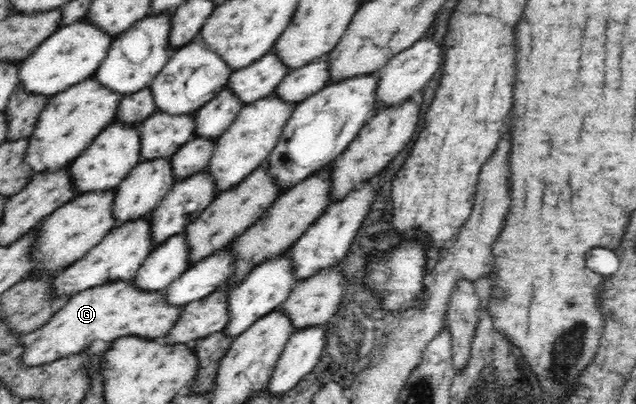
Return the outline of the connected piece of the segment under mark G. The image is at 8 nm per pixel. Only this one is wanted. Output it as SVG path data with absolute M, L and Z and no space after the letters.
M113 280L101 286L87 288L68 300L40 329L41 334L24 348L24 366L41 366L59 358L89 350L93 342L115 342L121 336L140 336L147 340L159 339L169 332L182 312L181 306L171 306L163 291L139 290L131 280Z

